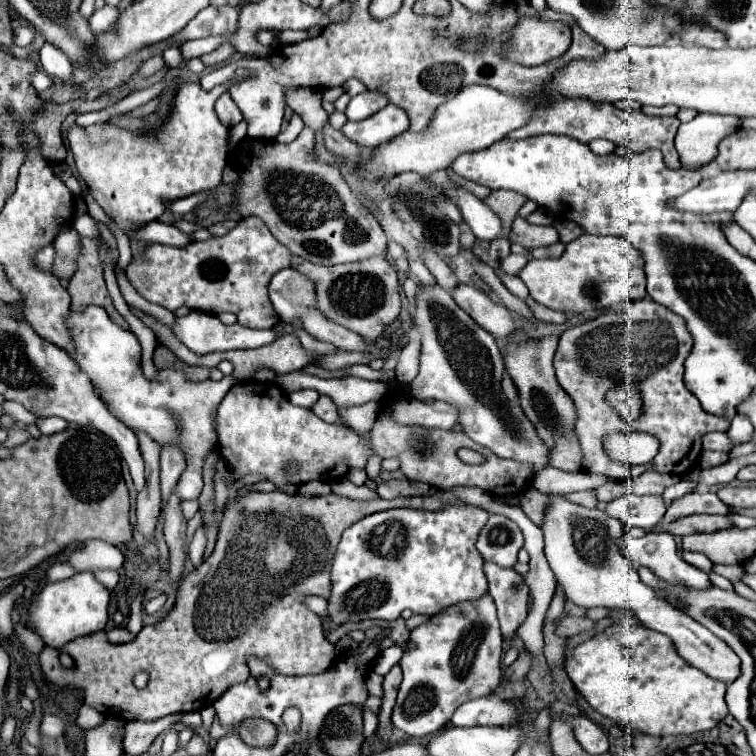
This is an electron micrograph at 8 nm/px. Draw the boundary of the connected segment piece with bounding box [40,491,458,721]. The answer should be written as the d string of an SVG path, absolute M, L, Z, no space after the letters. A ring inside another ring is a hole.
M246 491L236 499L228 501L228 505L224 507L214 553L190 575L182 577L176 605L166 615L164 621L156 623L154 627L152 625L142 627L138 639L124 645L112 645L110 641L106 641L104 631L78 637L66 643L64 649L76 663L74 671L64 669L58 663L56 649L44 647L40 653L42 671L46 679L60 689L66 687L80 689L84 693L84 703L88 703L102 715L108 715L110 709L116 717L128 721L156 721L168 713L201 711L202 705L204 707L212 705L230 685L248 679L248 665L246 665L248 653L264 657L276 671L286 675L324 673L336 659L335 645L327 640L321 617L316 613L310 613L310 609L302 605L302 597L318 595L328 599L330 561L334 557L334 549L340 541L342 531L354 525L358 519L364 519L366 515L378 511L394 507L432 511L444 507L446 503L458 503L458 499L446 491L438 491L432 497L398 497L392 501L386 499L352 501L338 497L334 493L304 497L298 493L288 495L280 491L272 493ZM138 671L150 673L148 687L144 689L136 689L132 683L132 677Z

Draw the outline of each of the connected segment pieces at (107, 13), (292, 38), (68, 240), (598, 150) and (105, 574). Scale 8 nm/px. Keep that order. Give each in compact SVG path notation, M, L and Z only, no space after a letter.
M106 5L102 11L94 11L94 15L90 17L90 25L92 29L98 29L98 33L106 33L106 31L112 31L112 27L116 25L116 17L118 17L118 9L116 7L110 7Z
M282 31L280 37L282 37L282 43L298 43L298 41L310 39L310 33L308 31Z
M70 227L62 231L56 241L54 241L54 263L52 263L52 273L60 279L70 279L76 271L76 259L80 255L80 237L78 233Z
M595 139L589 143L589 147L597 155L606 155L614 152L616 146L606 139Z
M96 571L94 575L96 575L96 577L98 577L98 581L100 581L100 583L104 583L110 591L116 587L116 583L118 583L118 579L120 579L118 571Z

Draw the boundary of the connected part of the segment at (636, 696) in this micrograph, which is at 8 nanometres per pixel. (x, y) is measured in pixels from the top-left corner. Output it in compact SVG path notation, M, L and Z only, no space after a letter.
M610 609L608 617L616 623L610 625L602 635L594 635L592 639L574 647L572 657L564 665L568 677L572 679L576 689L586 697L592 709L596 709L621 728L628 727L658 737L692 735L698 731L708 731L728 715L728 705L724 699L726 685L714 681L712 677L706 677L706 673L682 659L676 653L674 641L670 637L644 627L630 609Z

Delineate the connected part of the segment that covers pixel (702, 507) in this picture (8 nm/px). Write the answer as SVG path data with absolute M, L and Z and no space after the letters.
M694 491L670 503L663 517L664 521L675 521L693 514L730 515L728 507L718 499L716 493Z

